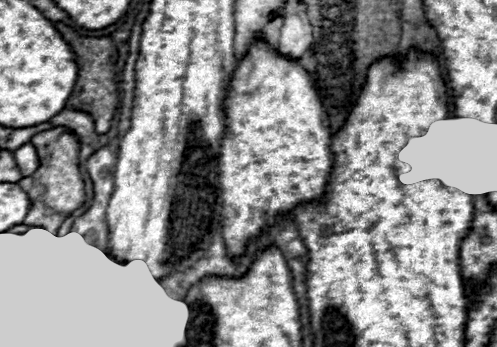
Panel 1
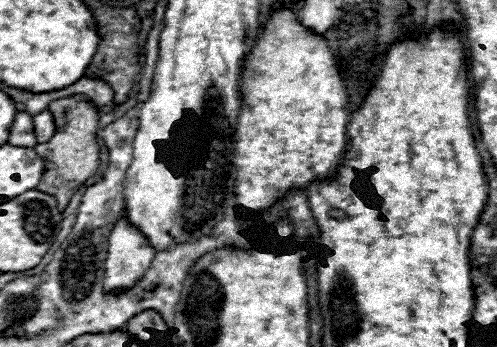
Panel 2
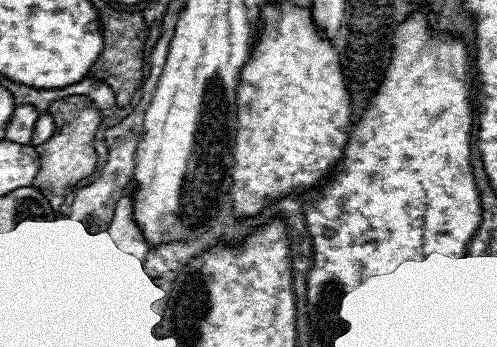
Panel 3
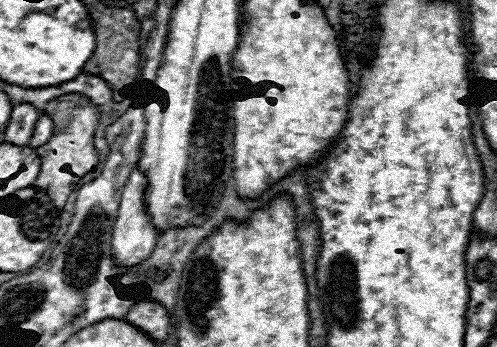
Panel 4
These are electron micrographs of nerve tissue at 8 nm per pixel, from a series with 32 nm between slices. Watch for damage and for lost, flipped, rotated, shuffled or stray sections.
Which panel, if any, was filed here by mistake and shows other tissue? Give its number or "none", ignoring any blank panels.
none

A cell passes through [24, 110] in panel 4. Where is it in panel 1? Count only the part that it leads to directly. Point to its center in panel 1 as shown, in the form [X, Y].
[7, 171]

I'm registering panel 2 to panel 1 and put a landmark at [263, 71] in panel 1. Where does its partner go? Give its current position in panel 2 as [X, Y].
[285, 51]

